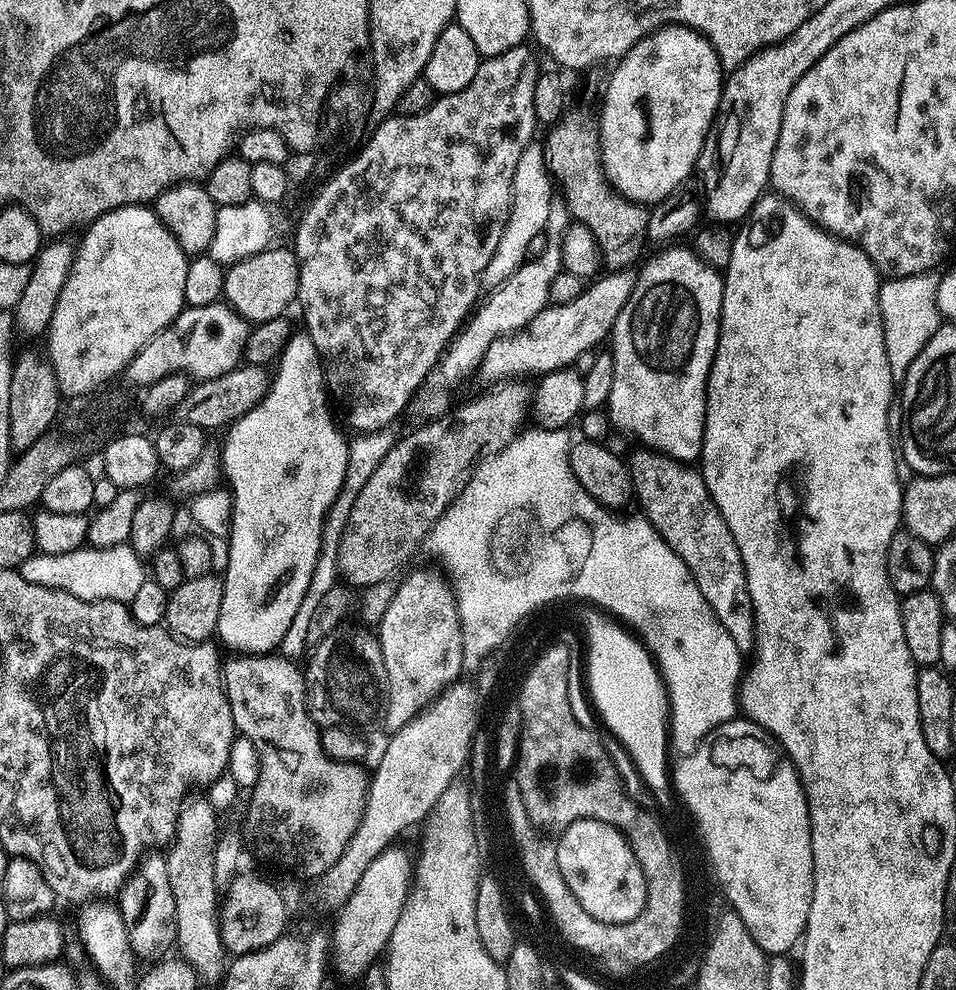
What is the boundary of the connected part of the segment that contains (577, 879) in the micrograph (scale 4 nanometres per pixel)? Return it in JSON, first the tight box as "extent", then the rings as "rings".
{"extent":[555,820,648,924],"rings":[[[579,820],[559,833],[555,846],[562,878],[587,916],[607,924],[628,924],[642,914],[648,897],[644,871],[617,828],[597,820]]]}

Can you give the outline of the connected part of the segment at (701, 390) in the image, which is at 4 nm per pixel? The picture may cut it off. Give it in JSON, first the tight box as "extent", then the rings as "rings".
{"extent":[606,247,724,462],"rings":[[[691,247],[670,248],[660,253],[654,260],[640,270],[636,277],[636,285],[626,302],[622,306],[622,314],[618,314],[618,322],[614,322],[610,337],[610,351],[614,358],[614,386],[610,386],[610,398],[606,405],[608,418],[613,429],[633,436],[645,449],[661,456],[668,456],[671,460],[679,462],[696,462],[700,459],[700,451],[704,445],[704,423],[706,422],[706,390],[708,389],[708,375],[712,359],[718,346],[720,337],[720,311],[724,297],[724,278],[717,269],[709,267],[702,262]]]}

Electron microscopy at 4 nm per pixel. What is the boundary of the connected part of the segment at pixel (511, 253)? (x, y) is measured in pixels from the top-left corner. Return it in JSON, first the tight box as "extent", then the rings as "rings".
{"extent":[482,143,554,289],"rings":[[[530,143],[518,162],[518,170],[514,170],[510,218],[506,222],[506,230],[502,230],[502,242],[498,242],[498,250],[494,250],[494,258],[490,258],[490,266],[486,266],[484,271],[482,284],[485,289],[497,288],[502,281],[514,275],[525,260],[529,259],[528,247],[536,235],[544,234],[546,218],[550,218],[553,199],[554,181],[548,175],[548,167],[544,162],[543,143]]]}

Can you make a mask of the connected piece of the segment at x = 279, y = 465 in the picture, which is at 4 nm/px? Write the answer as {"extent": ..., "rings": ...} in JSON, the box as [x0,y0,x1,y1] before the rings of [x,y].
{"extent":[216,331,349,654],"rings":[[[293,331],[288,337],[282,351],[278,357],[278,363],[274,368],[274,375],[268,385],[268,392],[263,398],[253,405],[249,412],[242,414],[233,424],[228,425],[224,436],[224,449],[220,452],[220,460],[224,463],[224,476],[228,479],[226,488],[232,495],[232,522],[226,537],[228,544],[228,565],[222,569],[224,578],[224,589],[222,590],[222,614],[218,614],[218,626],[216,636],[221,645],[230,644],[232,649],[242,654],[268,654],[273,650],[279,649],[283,636],[290,624],[295,620],[298,606],[301,605],[302,596],[306,593],[307,586],[310,585],[310,578],[314,573],[315,564],[318,562],[320,547],[323,542],[324,520],[328,516],[328,511],[338,498],[339,491],[342,489],[343,478],[346,476],[347,456],[349,441],[344,440],[342,433],[336,429],[336,424],[332,421],[332,412],[328,409],[330,396],[326,391],[326,381],[324,369],[318,350],[314,342],[308,337],[307,331]]]}

